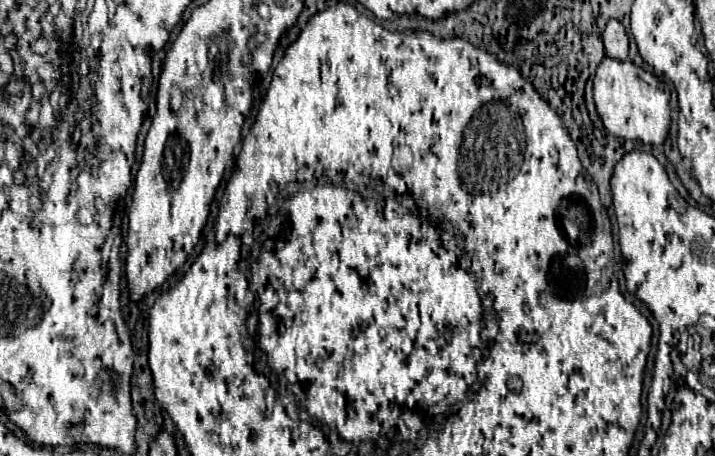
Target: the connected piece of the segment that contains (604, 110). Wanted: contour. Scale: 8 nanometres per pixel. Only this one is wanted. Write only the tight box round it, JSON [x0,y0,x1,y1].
[594,58,670,146]

